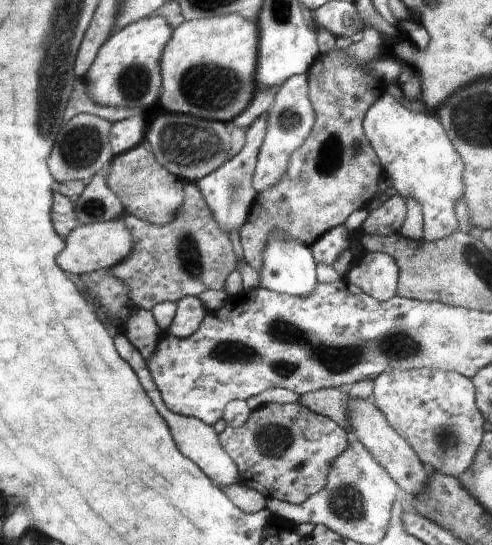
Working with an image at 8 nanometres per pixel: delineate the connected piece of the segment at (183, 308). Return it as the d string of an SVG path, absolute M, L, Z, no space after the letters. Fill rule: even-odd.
M189 295L175 304L174 319L167 332L174 337L190 337L204 322L207 312L198 297Z

